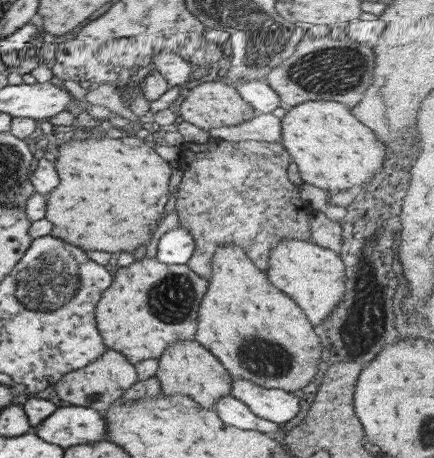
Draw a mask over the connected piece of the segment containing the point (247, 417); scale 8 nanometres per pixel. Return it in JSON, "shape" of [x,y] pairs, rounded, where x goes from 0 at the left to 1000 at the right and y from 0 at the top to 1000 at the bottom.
{"shape":[[[530,862],[507,865],[488,895],[518,928],[539,934],[585,939],[624,952],[641,939],[634,921],[590,908],[558,876]]]}

